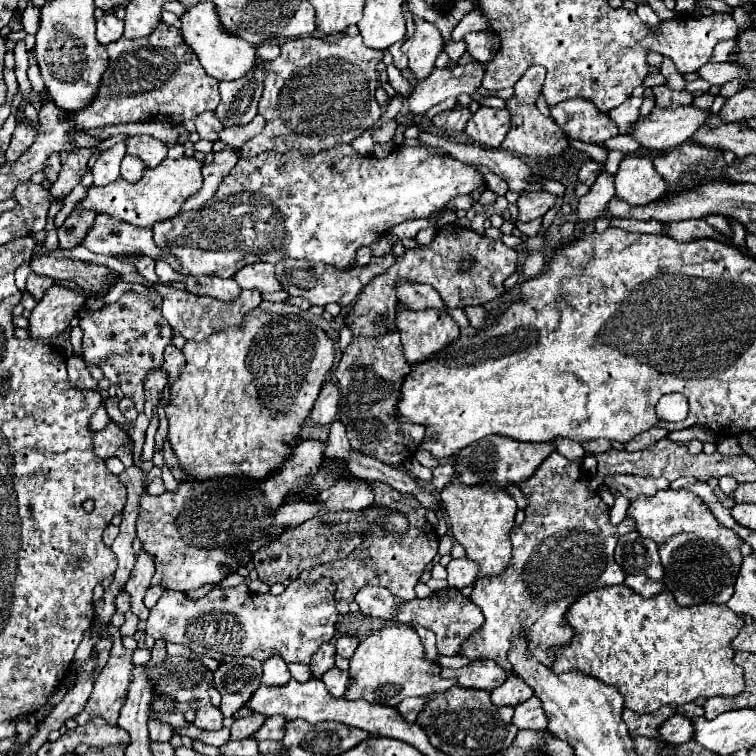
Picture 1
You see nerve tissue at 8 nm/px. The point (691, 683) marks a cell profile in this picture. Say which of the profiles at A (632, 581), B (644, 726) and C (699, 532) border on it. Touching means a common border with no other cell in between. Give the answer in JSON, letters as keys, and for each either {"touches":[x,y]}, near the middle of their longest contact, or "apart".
{"A":{"touches":[639,592]},"B":{"touches":[649,712]},"C":{"touches":[691,605]}}

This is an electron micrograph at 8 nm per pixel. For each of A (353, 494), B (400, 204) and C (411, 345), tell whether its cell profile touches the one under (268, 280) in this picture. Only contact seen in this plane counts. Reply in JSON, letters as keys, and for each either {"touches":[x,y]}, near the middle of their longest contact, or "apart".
{"A":"apart","B":{"touches":[253,263]},"C":"apart"}

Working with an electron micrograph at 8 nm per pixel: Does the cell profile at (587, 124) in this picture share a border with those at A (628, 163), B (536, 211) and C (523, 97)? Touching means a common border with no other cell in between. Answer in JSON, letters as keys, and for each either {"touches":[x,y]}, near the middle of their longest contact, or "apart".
{"A":"apart","B":"apart","C":{"touches":[558,125]}}

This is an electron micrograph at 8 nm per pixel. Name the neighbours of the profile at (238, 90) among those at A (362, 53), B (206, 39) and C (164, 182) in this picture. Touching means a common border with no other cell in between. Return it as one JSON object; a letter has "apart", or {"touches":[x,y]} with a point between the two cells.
{"A":{"touches":[262,88]},"B":{"touches":[240,76]},"C":"apart"}

